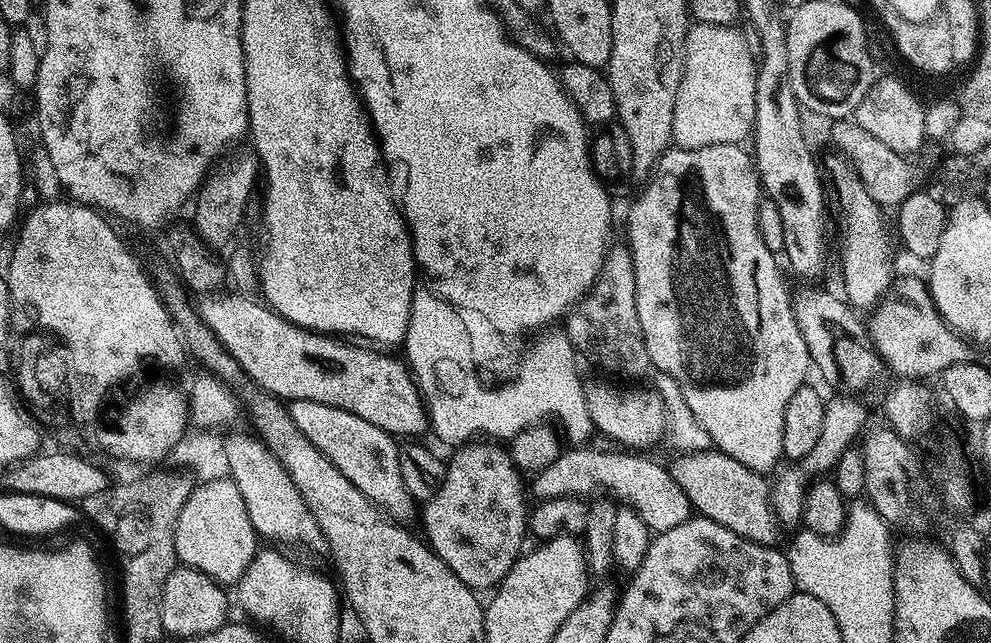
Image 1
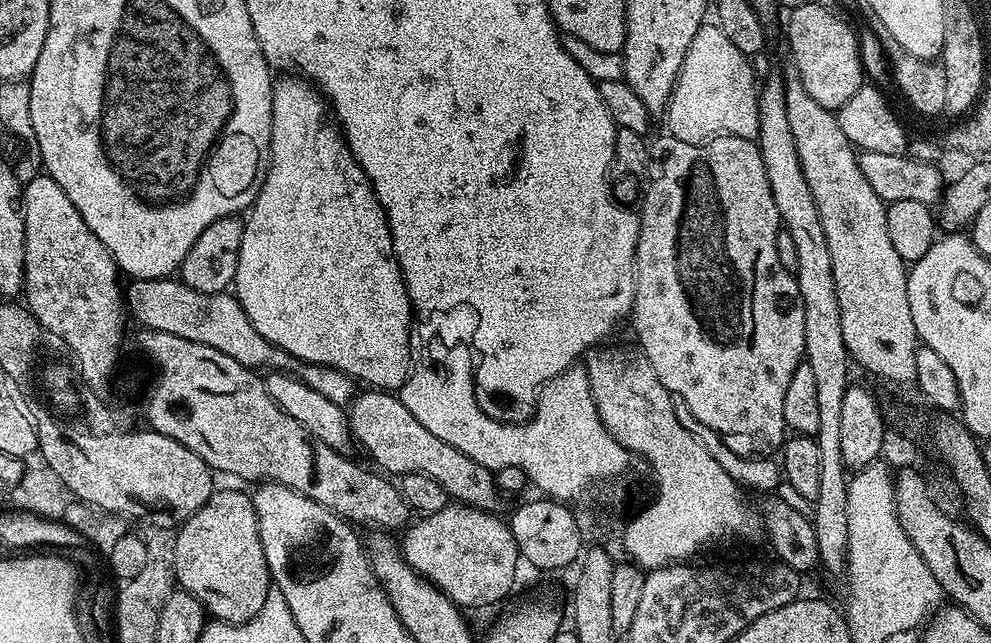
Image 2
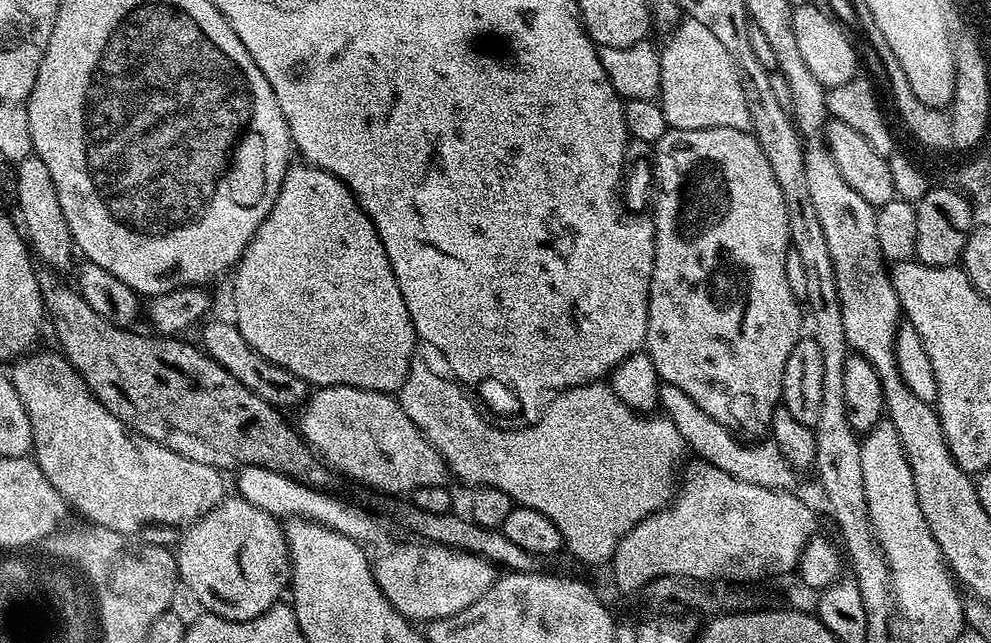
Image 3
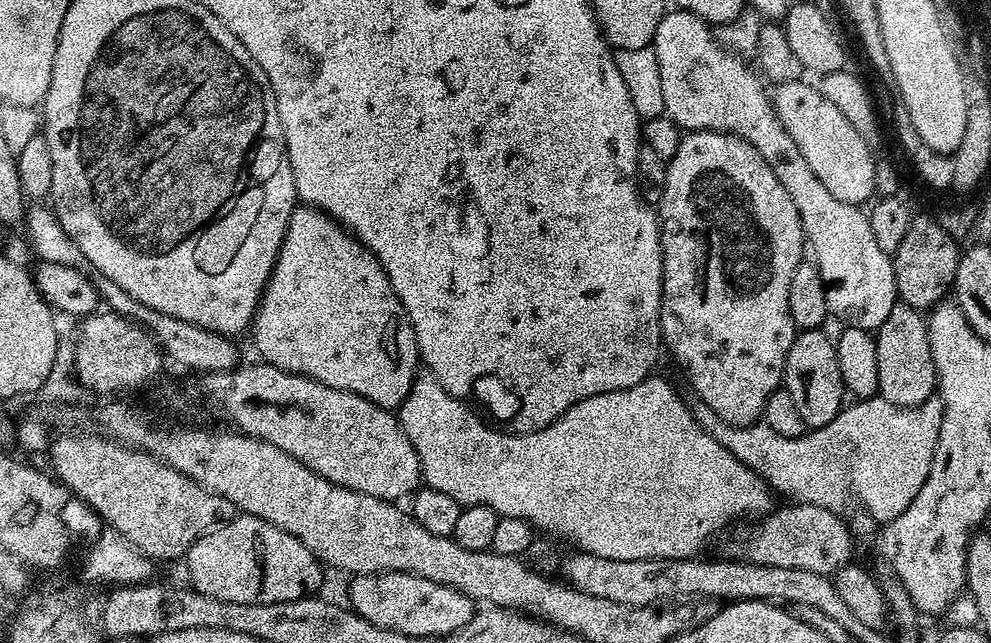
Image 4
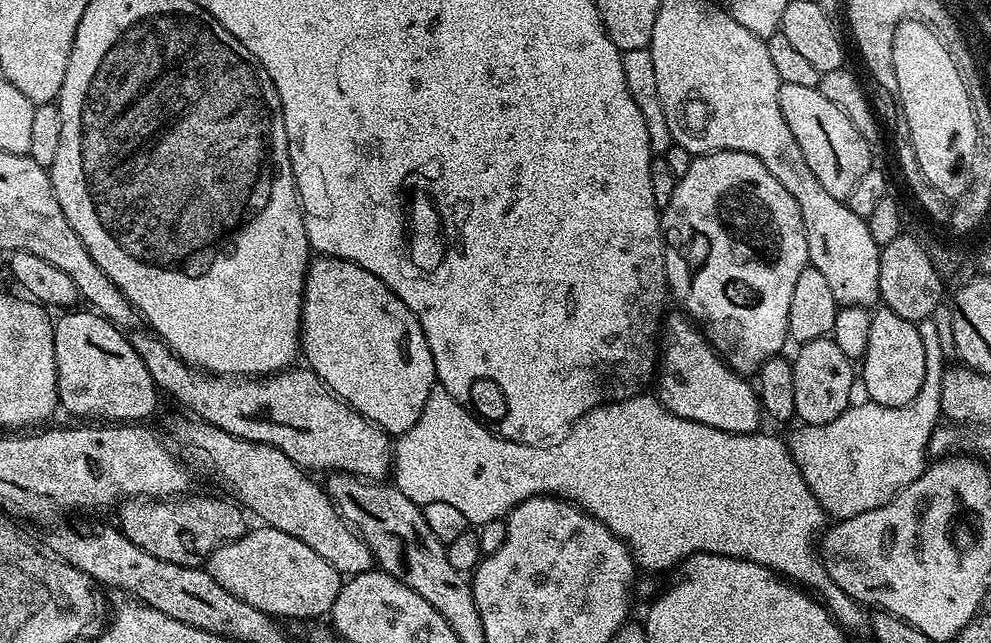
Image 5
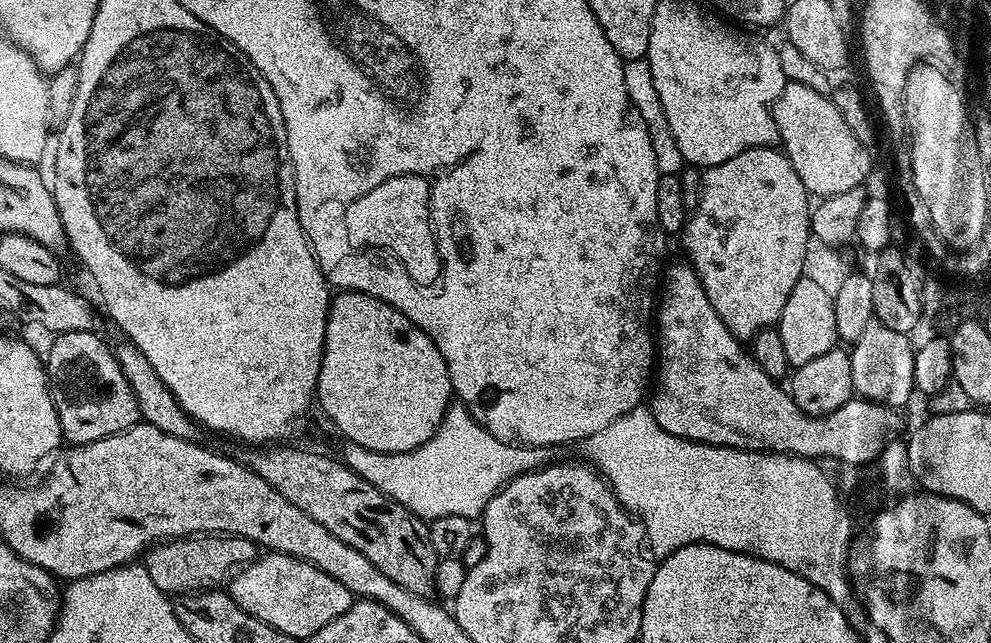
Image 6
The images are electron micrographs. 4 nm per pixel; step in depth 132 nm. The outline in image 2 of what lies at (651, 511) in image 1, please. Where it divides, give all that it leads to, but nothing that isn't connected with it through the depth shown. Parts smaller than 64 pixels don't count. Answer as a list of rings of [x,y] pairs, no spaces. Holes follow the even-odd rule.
[[[364,390],[359,396],[360,393],[351,401],[346,412],[348,431],[355,443],[357,440],[364,447],[365,454],[381,473],[396,478],[411,472],[426,474],[434,478],[434,482],[438,482],[453,501],[467,504],[470,508],[481,508],[483,512],[496,514],[501,511],[502,493],[494,473],[486,466],[478,466],[474,458],[466,458],[462,450],[454,450],[450,442],[442,442],[442,438],[430,434],[430,430],[426,430],[426,426],[422,426],[410,410],[406,410],[399,395],[388,390]]]

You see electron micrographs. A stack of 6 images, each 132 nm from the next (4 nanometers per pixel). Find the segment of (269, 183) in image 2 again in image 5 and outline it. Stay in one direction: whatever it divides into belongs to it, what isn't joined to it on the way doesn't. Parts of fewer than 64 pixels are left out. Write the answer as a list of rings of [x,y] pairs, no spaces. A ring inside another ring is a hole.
[[[320,256],[308,265],[308,273],[304,279],[304,305],[300,319],[300,350],[303,359],[308,359],[307,367],[328,387],[329,392],[334,393],[338,399],[346,401],[353,410],[365,416],[370,422],[374,422],[392,438],[400,437],[418,422],[418,418],[422,418],[422,408],[426,406],[426,400],[430,398],[433,388],[438,384],[434,354],[430,354],[426,334],[422,334],[422,326],[416,315],[406,306],[406,302],[402,302],[402,298],[398,298],[398,294],[394,294],[394,290],[390,290],[390,286],[386,286],[382,278],[370,274],[370,270],[362,270],[362,266],[354,262],[339,260],[333,256]]]

